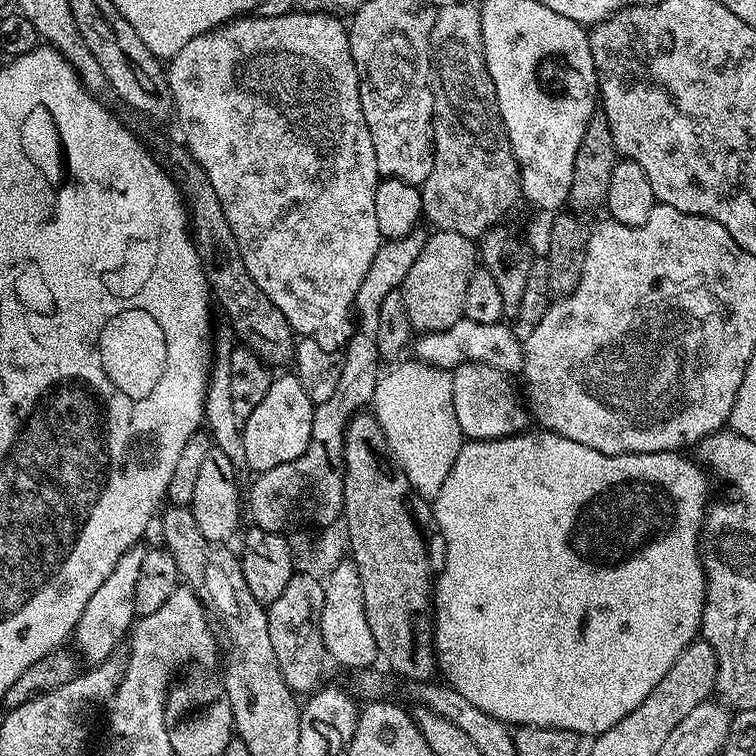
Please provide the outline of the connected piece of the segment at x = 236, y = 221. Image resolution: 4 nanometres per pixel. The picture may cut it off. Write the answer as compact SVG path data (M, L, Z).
M291 11L277 16L244 14L229 20L227 24L221 24L219 28L205 30L200 36L190 38L190 42L186 42L186 46L174 53L166 64L175 111L178 116L180 112L186 123L192 124L188 128L186 147L210 178L210 186L214 186L218 202L222 202L222 214L226 214L226 222L230 222L230 230L234 230L242 262L246 262L250 278L258 282L258 290L262 290L262 294L266 294L266 298L270 298L270 302L282 310L293 333L300 338L328 332L346 323L348 315L350 320L358 286L362 286L362 278L366 278L366 270L370 270L370 262L374 262L374 254L378 254L382 243L378 217L374 214L374 190L382 177L374 158L374 142L362 114L360 79L350 54L348 29L345 21L340 20L343 19L327 12Z

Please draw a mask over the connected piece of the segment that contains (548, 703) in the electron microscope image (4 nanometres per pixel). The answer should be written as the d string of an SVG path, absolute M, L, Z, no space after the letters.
M525 430L516 436L507 436L497 440L468 440L458 450L458 458L454 458L454 466L450 466L450 474L446 474L446 482L442 482L442 490L438 490L436 499L431 501L432 520L440 527L444 535L444 569L438 572L434 580L434 591L432 602L434 605L434 631L432 643L436 649L436 662L439 675L453 688L462 694L478 710L486 710L494 718L503 720L509 726L538 726L539 728L557 728L558 730L570 730L577 732L582 738L595 738L601 732L610 730L614 722L622 722L634 706L638 706L646 699L646 694L662 682L662 677L670 671L670 666L678 662L678 654L686 650L691 640L700 636L700 623L702 622L702 610L706 598L706 578L704 567L700 561L700 546L702 543L702 525L704 514L710 507L708 500L708 480L710 476L707 471L695 459L687 460L684 454L674 452L631 452L630 454L602 454L602 450L590 450L590 446L582 446L582 442L570 442L570 438L562 438L558 434L547 430Z

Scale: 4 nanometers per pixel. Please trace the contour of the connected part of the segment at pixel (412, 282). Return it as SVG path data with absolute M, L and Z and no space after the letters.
M433 231L418 254L418 262L410 266L399 292L406 302L408 321L417 333L441 332L454 322L465 319L466 286L478 267L478 248L473 240L462 234Z

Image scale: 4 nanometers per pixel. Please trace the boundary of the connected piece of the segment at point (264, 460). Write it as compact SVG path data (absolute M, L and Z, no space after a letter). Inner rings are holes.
M295 374L277 375L273 379L270 390L266 390L266 398L262 398L262 402L258 402L254 414L250 414L250 418L243 421L242 424L244 445L246 446L246 462L253 473L259 474L266 470L274 470L274 466L282 466L282 462L290 462L304 453L310 442L313 407L311 398L306 394L306 390L302 390L302 382Z

